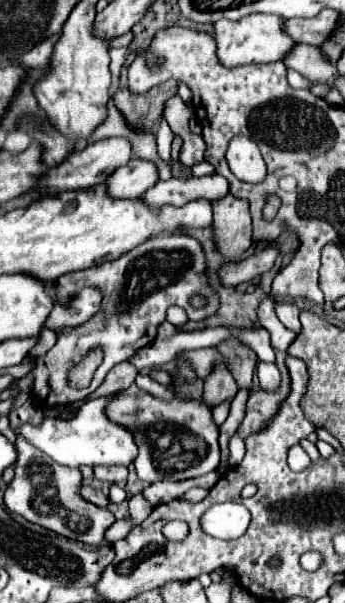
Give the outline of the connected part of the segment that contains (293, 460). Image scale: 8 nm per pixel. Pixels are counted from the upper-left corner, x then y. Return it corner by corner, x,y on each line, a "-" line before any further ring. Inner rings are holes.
300,444
292,446
290,452
288,452
288,466
294,470
294,472
302,472
304,468
308,468
310,464
310,458
308,454
304,452
304,448

